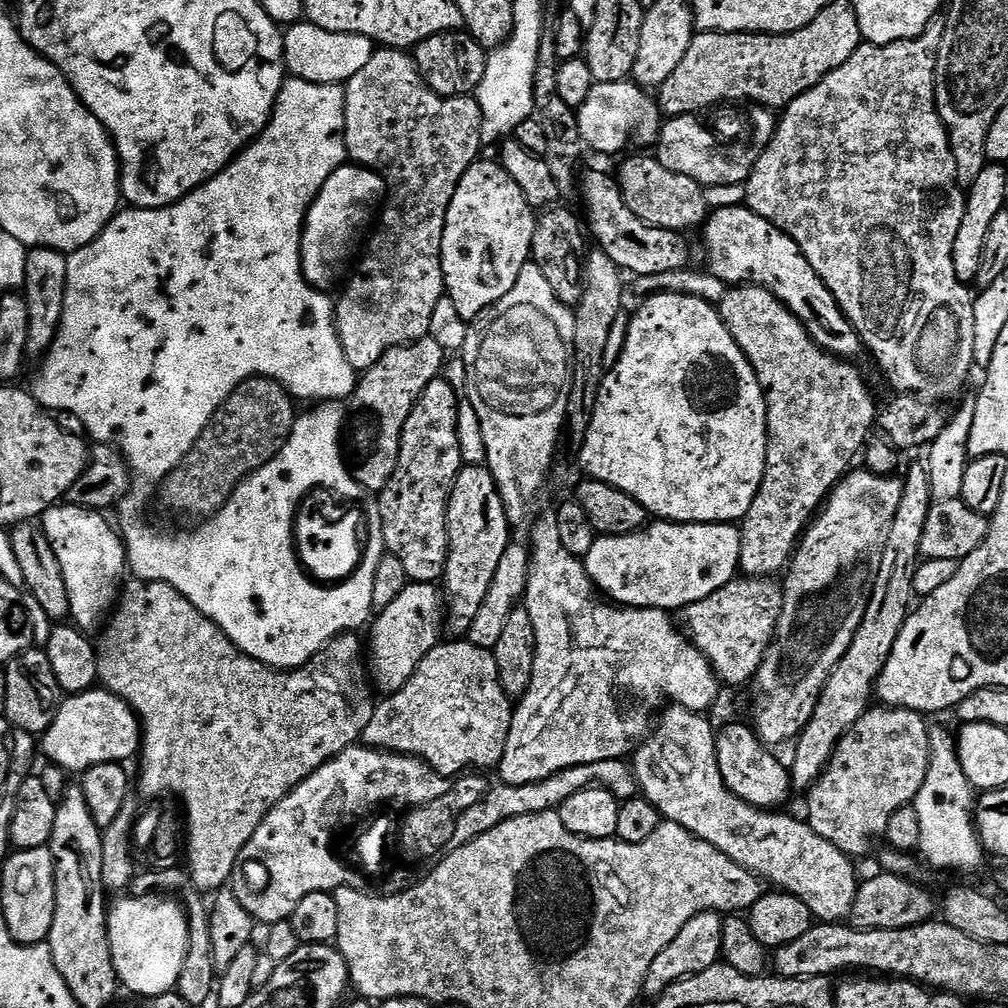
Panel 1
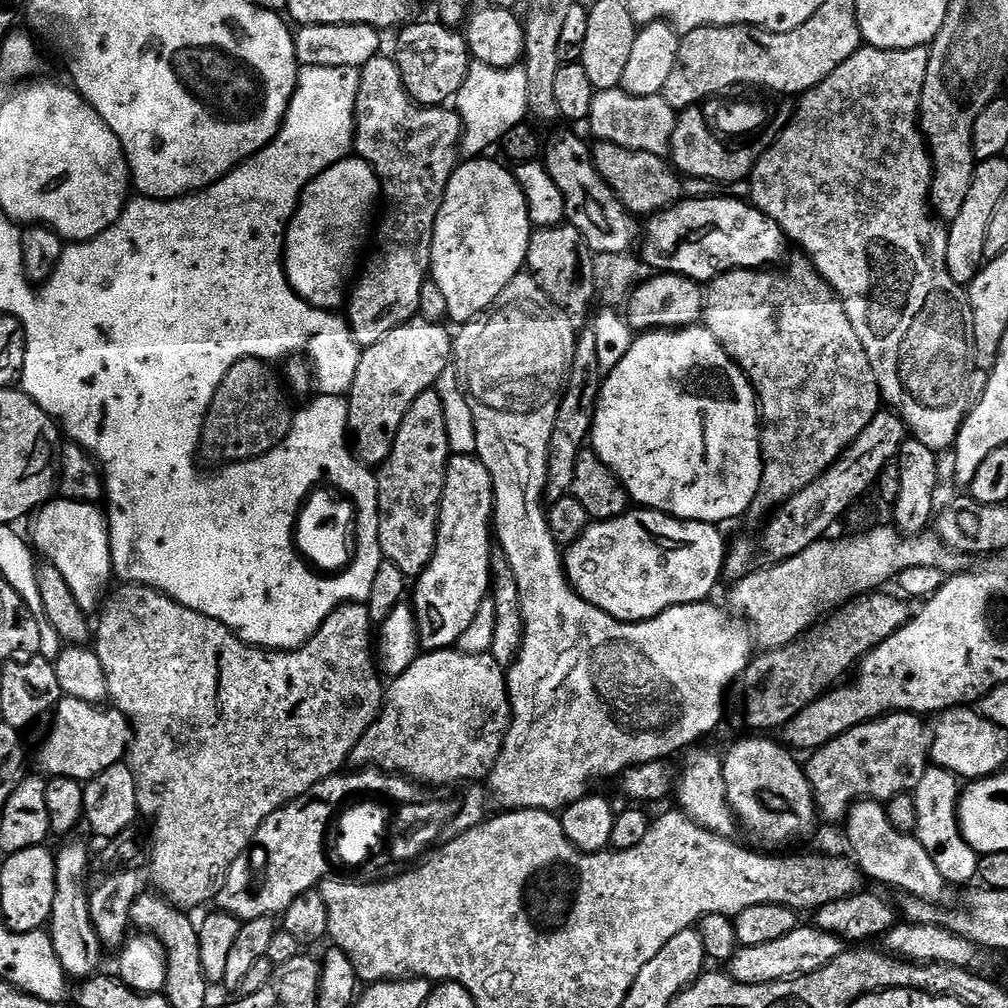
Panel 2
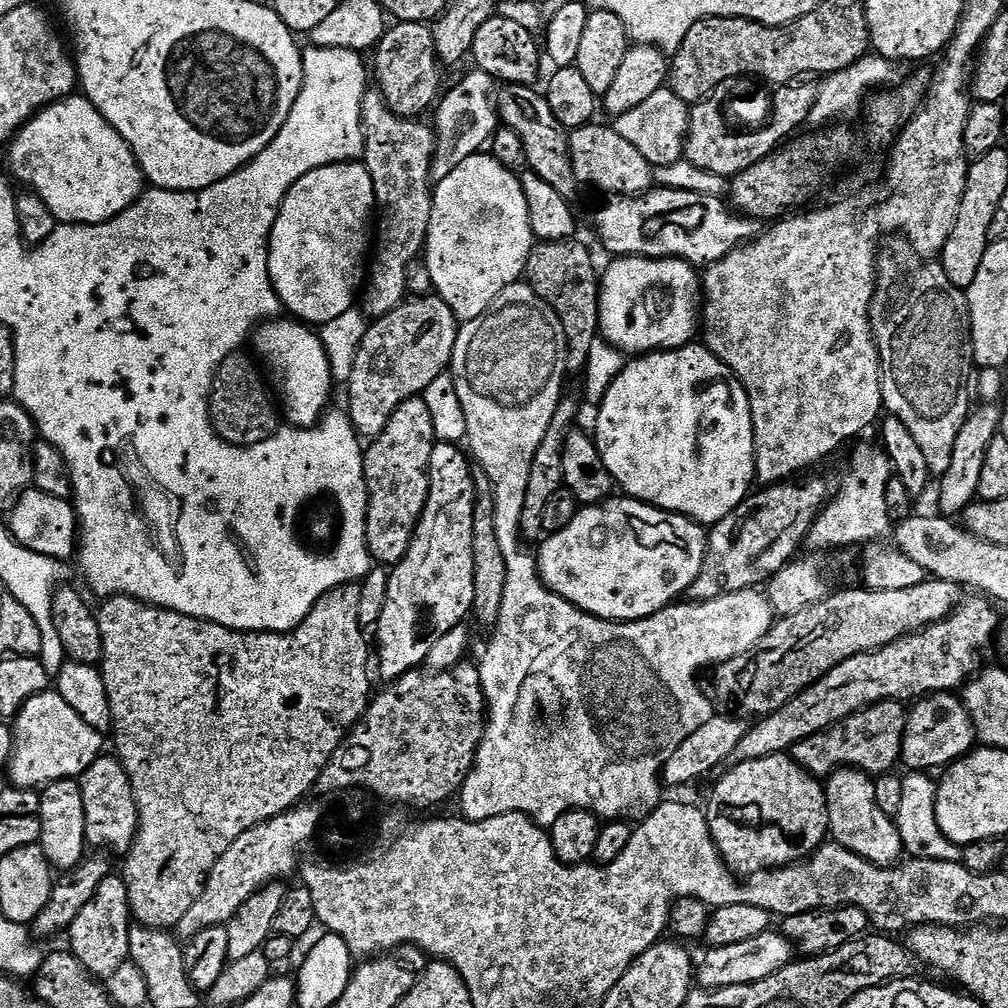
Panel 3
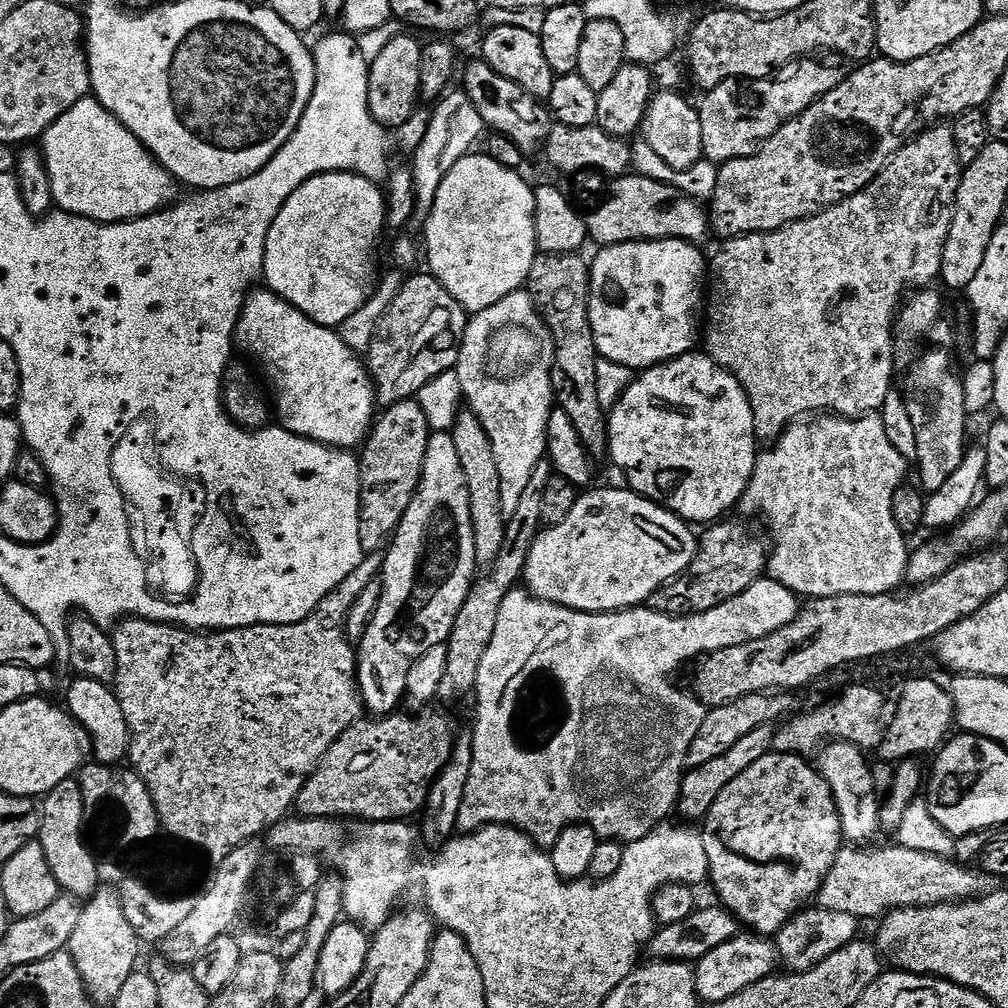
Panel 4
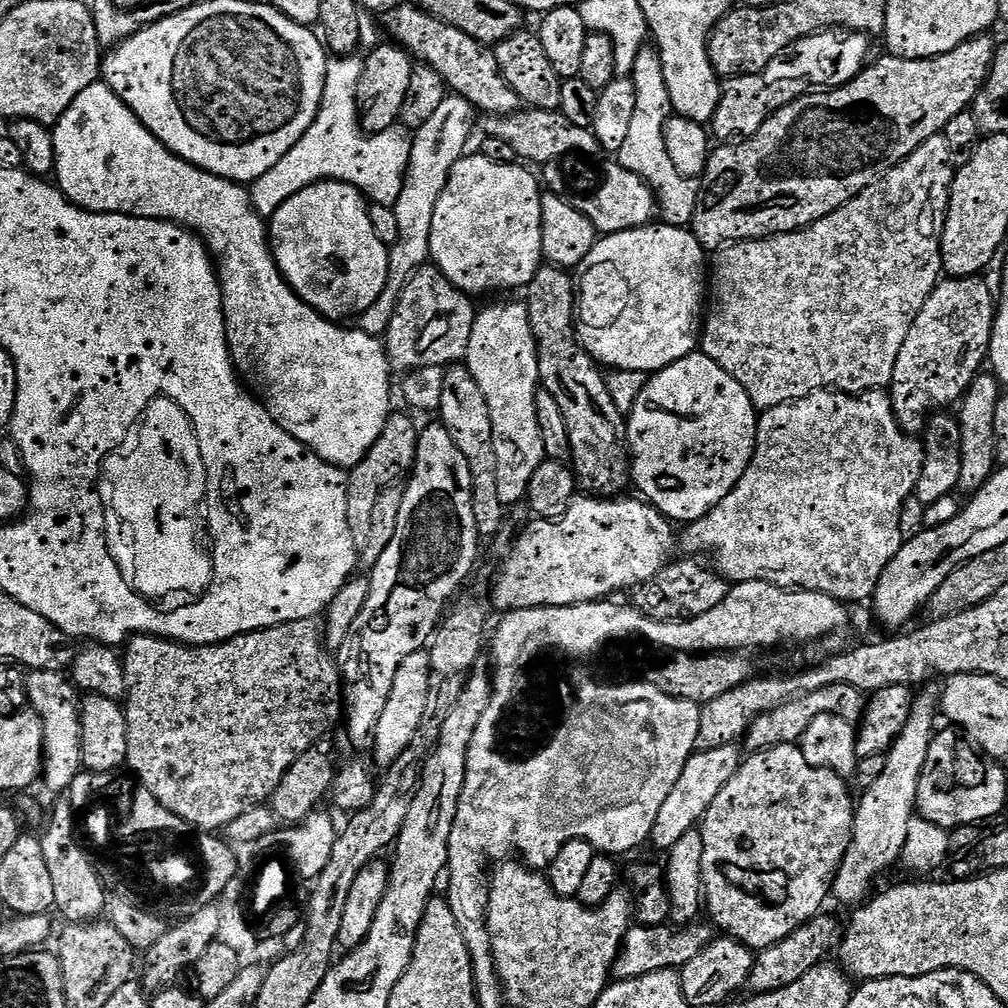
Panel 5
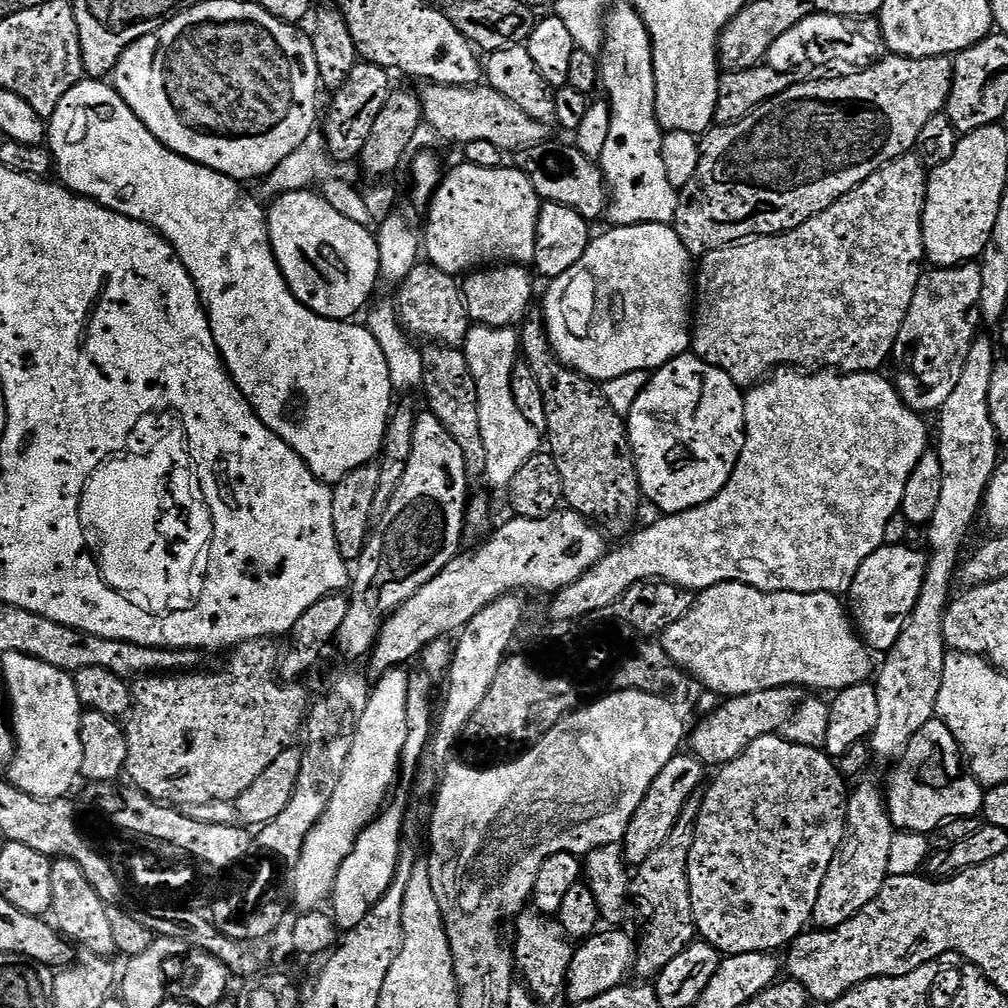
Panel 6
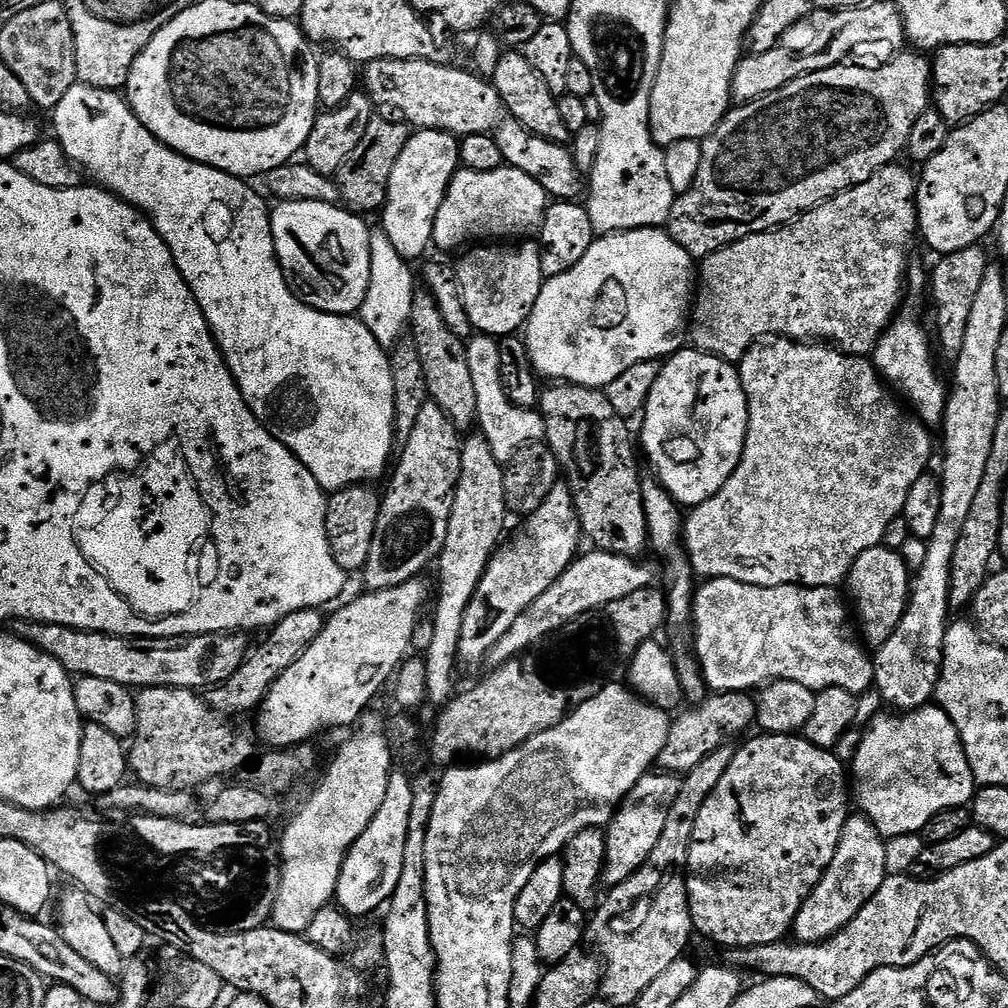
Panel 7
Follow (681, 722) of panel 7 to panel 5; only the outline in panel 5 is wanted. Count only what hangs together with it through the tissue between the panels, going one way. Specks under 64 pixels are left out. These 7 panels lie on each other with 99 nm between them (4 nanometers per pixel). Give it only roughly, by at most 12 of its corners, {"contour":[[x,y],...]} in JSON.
{"contour":[[848,684],[794,696],[749,723],[749,751],[797,743],[818,714],[854,724],[864,696]]}

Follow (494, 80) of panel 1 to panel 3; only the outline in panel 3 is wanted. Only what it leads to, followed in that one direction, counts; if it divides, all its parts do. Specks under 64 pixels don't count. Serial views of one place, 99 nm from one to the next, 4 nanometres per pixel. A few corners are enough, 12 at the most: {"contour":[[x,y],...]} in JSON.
{"contour":[[479,70],[447,75],[435,109],[440,183],[500,124],[496,84]]}

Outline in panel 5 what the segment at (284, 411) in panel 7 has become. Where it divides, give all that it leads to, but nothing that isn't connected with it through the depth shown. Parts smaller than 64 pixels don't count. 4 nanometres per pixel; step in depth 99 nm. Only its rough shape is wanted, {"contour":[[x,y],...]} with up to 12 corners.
{"contour":[[102,82],[51,129],[87,212],[196,233],[228,355],[350,470],[388,425],[377,337],[288,287],[245,189],[172,155]]}

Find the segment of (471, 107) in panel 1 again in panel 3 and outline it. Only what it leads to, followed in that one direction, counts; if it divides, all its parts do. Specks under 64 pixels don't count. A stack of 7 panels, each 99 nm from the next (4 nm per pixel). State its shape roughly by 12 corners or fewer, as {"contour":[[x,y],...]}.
{"contour":[[362,102],[378,227],[362,311],[409,295],[428,243],[436,133]]}

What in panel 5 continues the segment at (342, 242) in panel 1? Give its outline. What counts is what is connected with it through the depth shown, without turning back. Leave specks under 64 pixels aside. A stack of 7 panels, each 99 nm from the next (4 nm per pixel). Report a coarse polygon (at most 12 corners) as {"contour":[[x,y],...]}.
{"contour":[[322,180],[270,218],[288,287],[325,320],[387,286],[389,247],[352,184]]}

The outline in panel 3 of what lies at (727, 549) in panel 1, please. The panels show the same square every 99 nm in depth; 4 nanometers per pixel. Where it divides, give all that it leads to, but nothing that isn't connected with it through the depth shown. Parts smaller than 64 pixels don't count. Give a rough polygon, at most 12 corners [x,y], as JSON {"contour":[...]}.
{"contour":[[631,498],[543,537],[540,578],[645,620],[704,566],[701,525]]}

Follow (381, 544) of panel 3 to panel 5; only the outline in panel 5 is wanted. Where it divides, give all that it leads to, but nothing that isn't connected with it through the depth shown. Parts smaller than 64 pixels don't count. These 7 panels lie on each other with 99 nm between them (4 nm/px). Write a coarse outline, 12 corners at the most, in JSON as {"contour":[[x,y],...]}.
{"contour":[[389,415],[348,472],[346,518],[366,538],[378,494],[416,461],[418,424]]}

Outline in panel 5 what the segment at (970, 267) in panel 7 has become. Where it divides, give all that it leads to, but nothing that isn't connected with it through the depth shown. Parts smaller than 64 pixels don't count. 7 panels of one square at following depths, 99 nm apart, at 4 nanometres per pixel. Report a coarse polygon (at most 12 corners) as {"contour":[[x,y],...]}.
{"contour":[[941,279],[890,385],[904,433],[955,405],[988,359],[993,293]]}

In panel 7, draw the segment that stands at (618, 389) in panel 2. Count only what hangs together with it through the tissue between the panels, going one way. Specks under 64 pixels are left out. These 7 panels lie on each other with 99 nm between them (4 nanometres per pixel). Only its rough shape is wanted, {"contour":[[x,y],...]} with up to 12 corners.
{"contour":[[663,361],[638,444],[681,505],[739,466],[748,404],[735,363]]}

